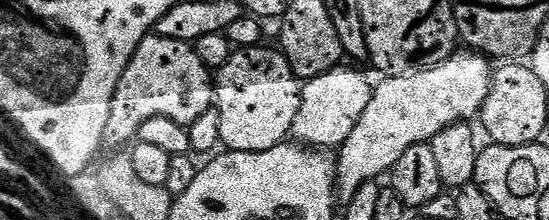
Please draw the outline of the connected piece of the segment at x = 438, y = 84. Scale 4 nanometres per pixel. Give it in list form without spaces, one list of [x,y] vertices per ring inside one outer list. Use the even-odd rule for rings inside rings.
[[[463,48],[451,54],[441,64],[428,66],[422,70],[413,70],[410,74],[396,74],[382,79],[380,86],[376,85],[371,91],[369,108],[361,112],[361,120],[357,120],[357,128],[349,132],[349,140],[345,140],[337,150],[335,163],[335,184],[337,198],[340,203],[346,204],[357,196],[357,188],[361,188],[367,182],[382,179],[413,148],[422,142],[430,143],[437,132],[445,132],[458,122],[467,122],[471,117],[482,111],[485,100],[489,96],[493,66],[484,55],[470,49]]]

